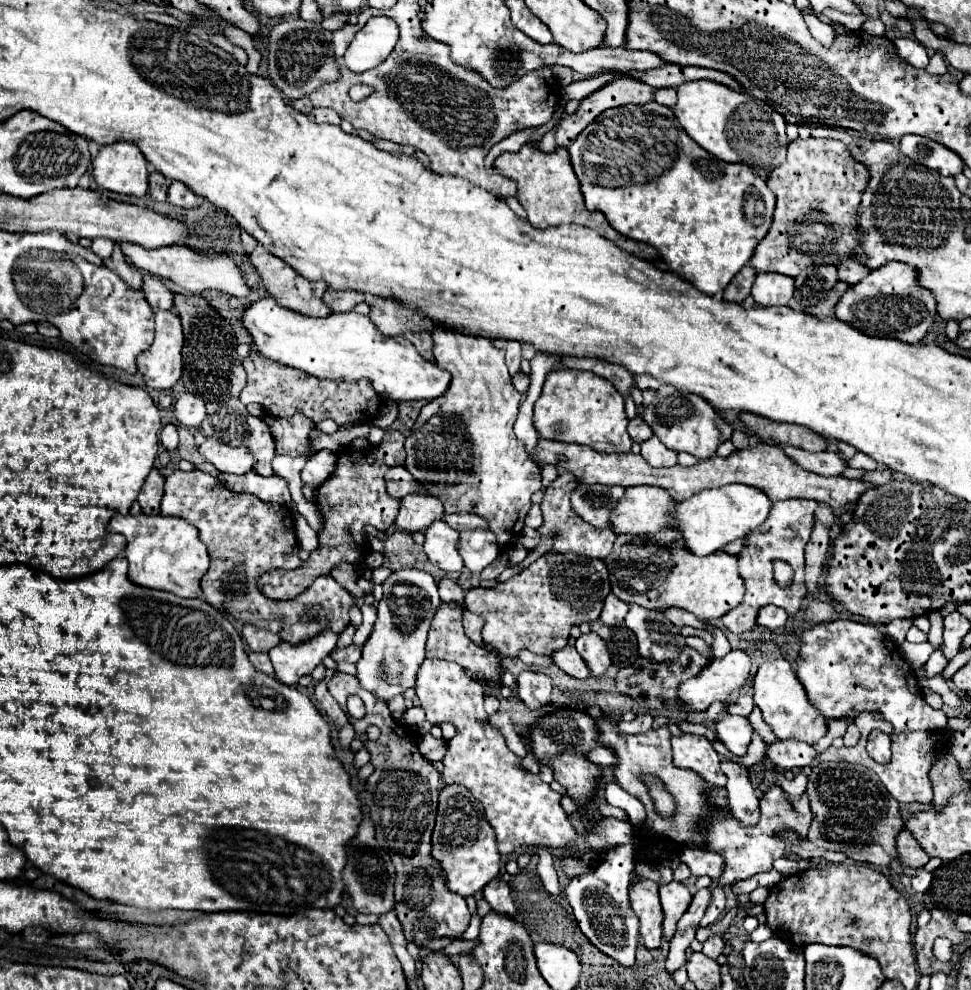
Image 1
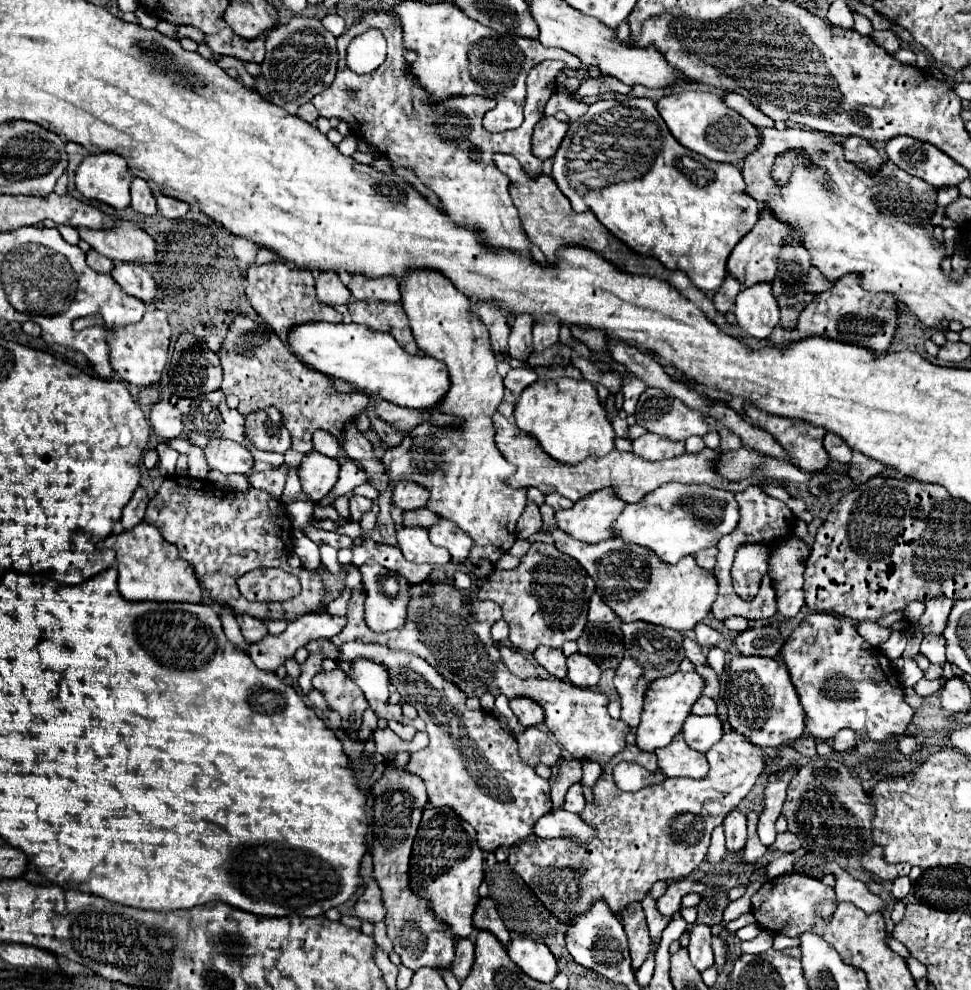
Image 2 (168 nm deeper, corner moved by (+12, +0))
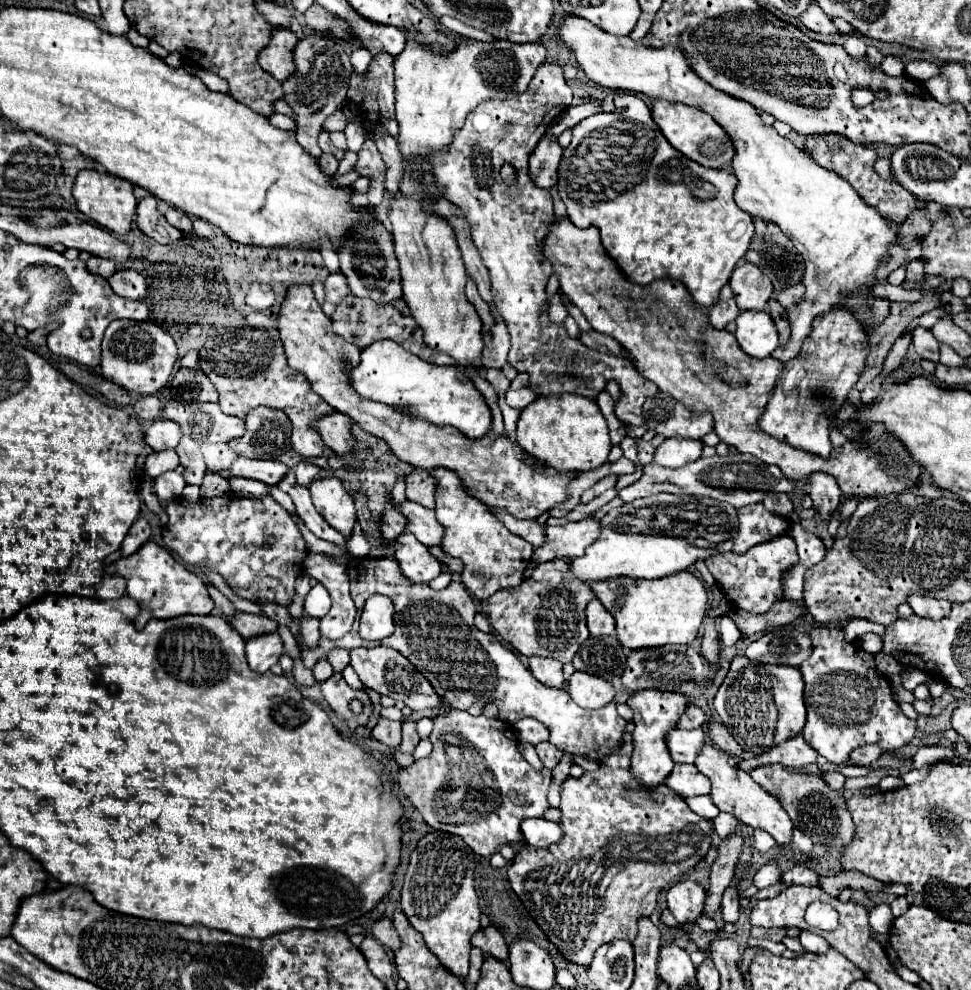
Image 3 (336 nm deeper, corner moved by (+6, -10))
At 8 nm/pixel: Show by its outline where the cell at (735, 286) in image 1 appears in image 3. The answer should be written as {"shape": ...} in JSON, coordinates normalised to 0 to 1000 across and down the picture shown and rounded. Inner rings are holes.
{"shape":[[[753,301],[749,305],[738,305],[732,313],[730,313],[730,325],[736,331],[747,331],[751,325],[755,325],[761,319],[761,309],[759,305]]]}

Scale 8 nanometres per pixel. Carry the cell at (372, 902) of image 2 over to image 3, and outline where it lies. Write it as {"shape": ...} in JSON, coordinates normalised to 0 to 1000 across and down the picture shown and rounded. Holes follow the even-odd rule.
{"shape":[[[390,927],[390,929],[386,929],[382,941],[384,941],[384,945],[386,945],[394,956],[399,956],[399,958],[403,958],[403,960],[409,960],[409,958],[411,958],[411,945],[409,945],[409,939],[407,939],[403,927]]]}

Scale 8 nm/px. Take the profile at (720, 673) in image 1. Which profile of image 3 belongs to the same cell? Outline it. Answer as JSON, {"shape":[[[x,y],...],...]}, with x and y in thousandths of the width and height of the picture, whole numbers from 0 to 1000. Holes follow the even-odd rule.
{"shape":[[[660,697],[654,699],[646,711],[652,717],[652,764],[650,764],[650,780],[658,786],[664,796],[673,796],[685,790],[695,770],[687,758],[685,743],[697,735],[701,721],[705,721],[710,713],[710,705],[699,699],[681,699],[681,697]]]}

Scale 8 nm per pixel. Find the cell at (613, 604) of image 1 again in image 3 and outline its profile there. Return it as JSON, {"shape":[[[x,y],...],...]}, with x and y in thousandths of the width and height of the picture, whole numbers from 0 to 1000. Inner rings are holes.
{"shape":[[[611,604],[605,612],[605,632],[609,642],[627,642],[633,640],[633,628],[631,622],[623,616],[623,612],[619,612],[619,608],[615,608],[615,604]]]}

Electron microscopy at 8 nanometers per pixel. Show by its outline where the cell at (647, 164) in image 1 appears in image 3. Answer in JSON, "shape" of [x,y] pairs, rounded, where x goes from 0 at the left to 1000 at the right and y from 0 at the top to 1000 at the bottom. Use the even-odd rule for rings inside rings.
{"shape":[[[646,97],[642,107],[635,107],[635,109],[644,109],[644,111],[633,111],[633,113],[615,113],[607,119],[602,119],[598,125],[594,125],[590,129],[590,141],[586,145],[586,149],[580,154],[580,162],[576,166],[576,184],[574,184],[574,192],[576,192],[576,198],[578,202],[582,204],[584,208],[584,218],[586,222],[594,228],[594,230],[607,230],[607,228],[615,228],[619,232],[619,242],[621,242],[621,248],[623,253],[627,255],[627,259],[640,269],[640,273],[648,279],[648,283],[656,285],[656,287],[668,287],[673,283],[679,283],[679,281],[685,281],[685,283],[699,283],[703,285],[714,303],[720,307],[720,309],[734,309],[740,301],[740,293],[751,285],[759,265],[767,259],[769,251],[771,251],[771,244],[778,236],[778,226],[775,226],[775,218],[765,214],[757,202],[755,202],[755,194],[759,190],[759,180],[757,176],[749,174],[749,172],[734,172],[734,170],[726,170],[714,162],[710,162],[708,158],[703,158],[699,152],[695,152],[687,139],[681,135],[679,127],[673,123],[670,119],[670,111],[666,109],[666,105],[656,99],[656,97]]]}

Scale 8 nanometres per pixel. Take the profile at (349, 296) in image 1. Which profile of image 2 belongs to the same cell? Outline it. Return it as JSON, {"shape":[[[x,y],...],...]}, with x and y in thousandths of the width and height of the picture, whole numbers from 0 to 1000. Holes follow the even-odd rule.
{"shape":[[[331,275],[324,283],[326,289],[326,301],[333,307],[357,307],[361,303],[359,291],[351,285],[351,281],[345,275]]]}

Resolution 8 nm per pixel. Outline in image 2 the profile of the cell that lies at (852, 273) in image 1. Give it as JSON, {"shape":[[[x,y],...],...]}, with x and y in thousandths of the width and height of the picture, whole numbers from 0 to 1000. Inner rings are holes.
{"shape":[[[835,271],[835,273],[831,275],[827,293],[829,293],[829,295],[837,295],[837,297],[846,297],[846,295],[850,295],[852,291],[856,291],[856,285],[852,285],[841,271]]]}

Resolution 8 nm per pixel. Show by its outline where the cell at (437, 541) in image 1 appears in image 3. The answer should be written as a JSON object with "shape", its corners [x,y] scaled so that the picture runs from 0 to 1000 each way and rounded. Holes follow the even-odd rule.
{"shape":[[[421,537],[407,545],[407,564],[411,566],[413,578],[423,588],[440,590],[454,580],[454,568]]]}

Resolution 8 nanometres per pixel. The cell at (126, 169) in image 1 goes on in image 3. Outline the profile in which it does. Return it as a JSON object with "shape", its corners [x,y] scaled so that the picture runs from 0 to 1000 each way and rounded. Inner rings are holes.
{"shape":[[[98,170],[94,172],[83,172],[77,180],[75,186],[75,200],[79,204],[79,210],[98,226],[118,234],[118,236],[129,236],[133,234],[137,222],[139,222],[139,208],[141,202],[137,198],[137,186],[129,180],[110,176],[110,174],[102,174]]]}

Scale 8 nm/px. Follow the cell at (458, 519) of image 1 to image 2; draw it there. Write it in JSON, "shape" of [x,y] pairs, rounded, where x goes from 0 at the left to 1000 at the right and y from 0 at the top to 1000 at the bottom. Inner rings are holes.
{"shape":[[[432,513],[432,515],[423,515],[423,517],[415,517],[415,531],[442,533],[450,525],[452,525],[452,521],[446,519],[442,513]]]}

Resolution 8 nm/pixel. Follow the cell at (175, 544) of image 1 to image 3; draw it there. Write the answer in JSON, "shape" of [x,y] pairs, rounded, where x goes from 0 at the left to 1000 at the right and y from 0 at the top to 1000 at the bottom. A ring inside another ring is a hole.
{"shape":[[[158,545],[149,547],[139,560],[127,562],[120,568],[110,570],[108,578],[125,580],[131,586],[131,600],[143,610],[143,622],[139,624],[141,636],[145,636],[145,632],[149,632],[158,624],[170,626],[188,620],[217,620],[221,614],[213,590],[201,578],[184,570],[174,560],[174,556],[166,554]]]}

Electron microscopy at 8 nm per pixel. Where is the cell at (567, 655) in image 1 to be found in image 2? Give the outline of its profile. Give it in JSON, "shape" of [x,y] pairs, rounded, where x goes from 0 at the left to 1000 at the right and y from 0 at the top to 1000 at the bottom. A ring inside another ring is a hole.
{"shape":[[[555,653],[555,655],[551,655],[549,665],[551,665],[553,671],[559,673],[567,683],[578,685],[578,687],[582,685],[584,675],[582,675],[582,663],[580,663],[578,657],[572,657],[572,655],[565,655],[565,653]]]}

